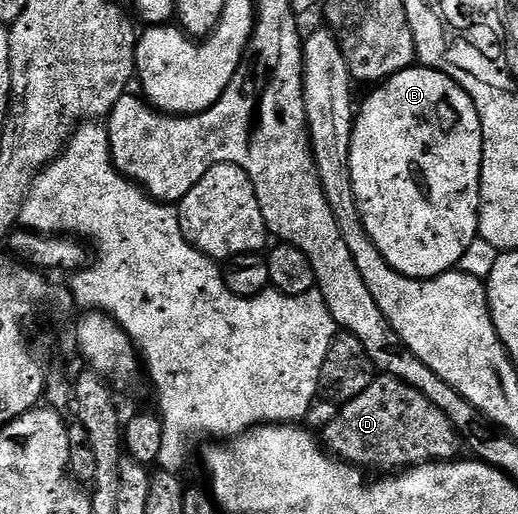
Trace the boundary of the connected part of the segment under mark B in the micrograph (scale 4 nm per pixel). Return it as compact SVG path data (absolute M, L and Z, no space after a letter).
M412 66L393 74L378 86L372 87L367 101L358 105L355 113L355 125L351 135L349 150L349 170L353 180L353 194L357 194L357 206L369 238L377 246L385 262L398 270L402 276L414 280L431 280L452 271L461 262L462 255L479 234L479 195L481 194L481 162L483 161L483 123L477 114L476 97L459 85L453 75L446 76L446 71L426 66Z

